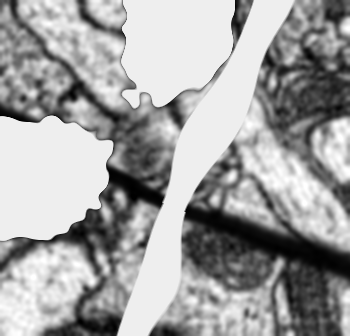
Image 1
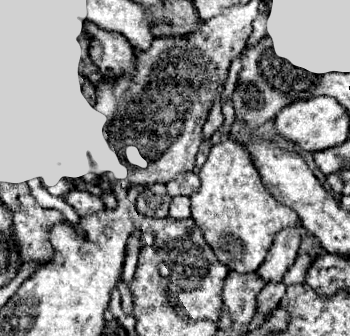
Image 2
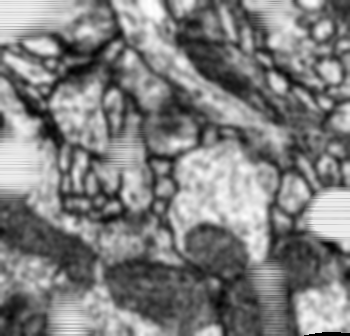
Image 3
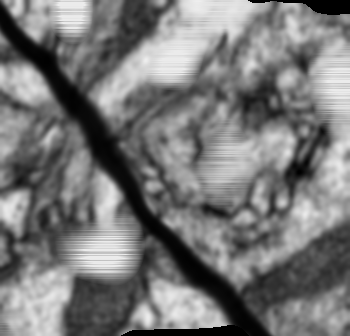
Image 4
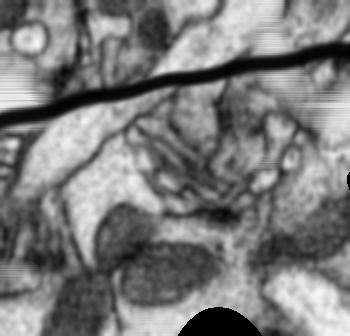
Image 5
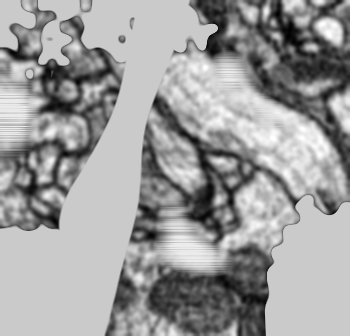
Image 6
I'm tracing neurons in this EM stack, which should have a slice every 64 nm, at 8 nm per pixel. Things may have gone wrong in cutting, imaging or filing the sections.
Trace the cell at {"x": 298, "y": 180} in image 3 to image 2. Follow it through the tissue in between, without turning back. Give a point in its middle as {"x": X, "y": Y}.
{"x": 282, "y": 255}

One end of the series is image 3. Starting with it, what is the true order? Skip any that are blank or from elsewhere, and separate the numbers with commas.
3, 4, 6, 5, 1, 2

